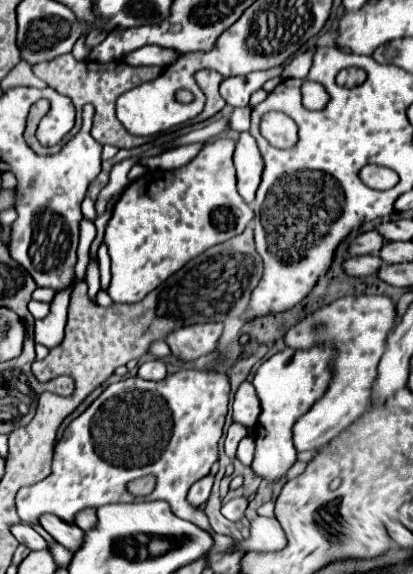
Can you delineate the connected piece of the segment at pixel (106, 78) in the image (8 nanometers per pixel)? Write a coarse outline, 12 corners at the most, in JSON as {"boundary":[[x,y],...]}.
{"boundary":[[70,53],[32,67],[74,107],[92,103],[94,139],[140,147],[116,119],[116,99],[160,67],[76,61]]}

